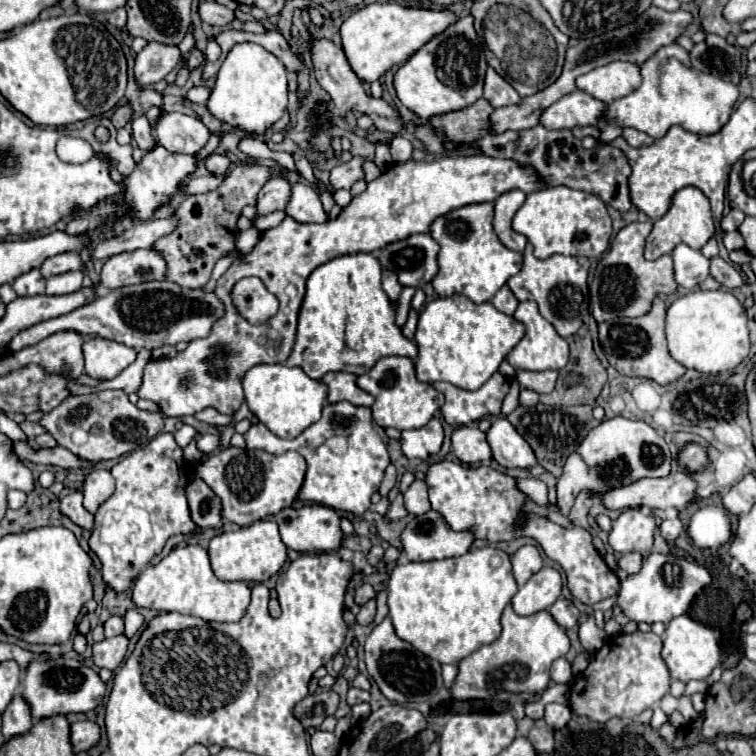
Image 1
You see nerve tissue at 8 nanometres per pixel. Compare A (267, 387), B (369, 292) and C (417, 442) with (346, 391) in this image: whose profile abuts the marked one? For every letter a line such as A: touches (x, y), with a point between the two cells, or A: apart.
A: touches (327, 389)
B: touches (339, 370)
C: apart

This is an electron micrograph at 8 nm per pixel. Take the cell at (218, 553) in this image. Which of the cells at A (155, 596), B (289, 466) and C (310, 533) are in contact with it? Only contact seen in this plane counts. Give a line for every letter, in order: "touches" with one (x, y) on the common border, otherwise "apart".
A: touches (217, 576)
B: touches (251, 523)
C: touches (279, 533)

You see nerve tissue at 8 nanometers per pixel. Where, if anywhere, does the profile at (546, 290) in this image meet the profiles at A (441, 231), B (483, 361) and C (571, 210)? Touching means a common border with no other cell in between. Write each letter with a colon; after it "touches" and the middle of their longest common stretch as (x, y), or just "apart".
A: touches (519, 270)
B: apart
C: touches (556, 253)

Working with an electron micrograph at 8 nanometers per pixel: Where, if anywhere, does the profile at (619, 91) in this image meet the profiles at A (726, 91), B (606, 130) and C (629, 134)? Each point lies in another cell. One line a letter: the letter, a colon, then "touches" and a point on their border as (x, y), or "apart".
A: touches (633, 90)
B: apart
C: apart

